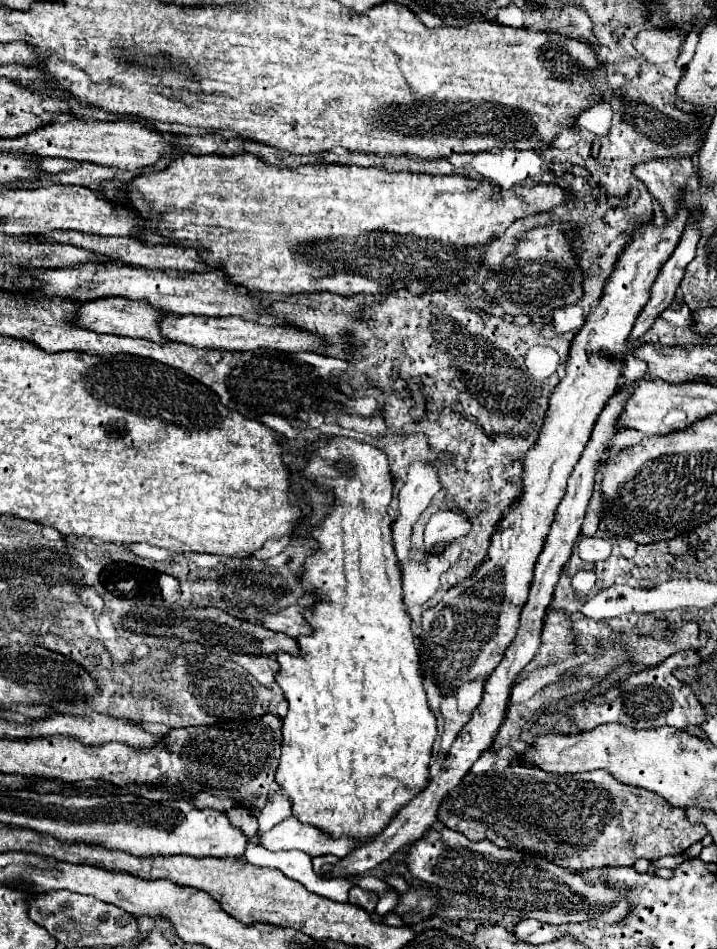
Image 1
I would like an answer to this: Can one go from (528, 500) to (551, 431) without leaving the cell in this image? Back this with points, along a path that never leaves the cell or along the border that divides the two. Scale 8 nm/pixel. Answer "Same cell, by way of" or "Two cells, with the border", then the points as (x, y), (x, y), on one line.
Same cell, by way of (545, 466)

